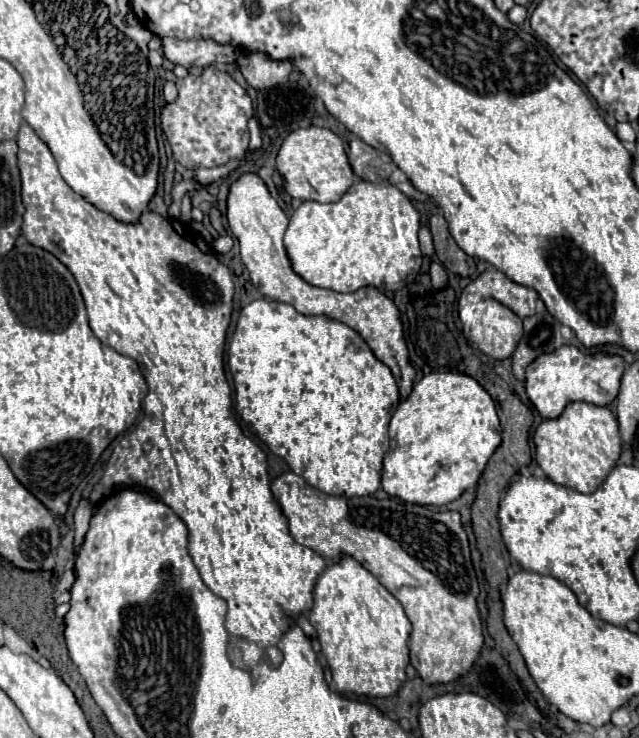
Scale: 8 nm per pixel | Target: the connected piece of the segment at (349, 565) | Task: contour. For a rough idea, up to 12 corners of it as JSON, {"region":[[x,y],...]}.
{"region":[[343,555],[309,613],[335,693],[391,697],[411,623]]}

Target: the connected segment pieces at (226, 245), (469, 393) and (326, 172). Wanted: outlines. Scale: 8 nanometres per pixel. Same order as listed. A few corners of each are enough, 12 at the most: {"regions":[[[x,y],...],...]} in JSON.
{"regions":[[[220,236],[213,240],[217,253],[231,250],[234,240],[231,236]],[[465,373],[413,385],[389,425],[383,489],[447,505],[501,443]],[[329,129],[287,135],[277,155],[285,191],[335,203],[353,185]]]}

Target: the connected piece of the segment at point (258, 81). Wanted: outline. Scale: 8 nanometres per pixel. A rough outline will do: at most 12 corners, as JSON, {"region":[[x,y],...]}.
{"region":[[243,51],[239,69],[253,89],[289,79],[293,63]]}

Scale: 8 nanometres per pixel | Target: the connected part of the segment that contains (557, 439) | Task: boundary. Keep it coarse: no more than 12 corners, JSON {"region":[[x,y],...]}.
{"region":[[569,403],[543,421],[535,459],[579,493],[601,487],[621,455],[615,415]]}

